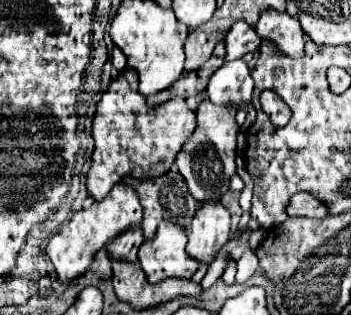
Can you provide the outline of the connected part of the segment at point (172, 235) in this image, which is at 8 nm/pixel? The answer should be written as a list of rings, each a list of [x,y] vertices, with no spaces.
[[[162,220],[154,238],[142,242],[138,262],[150,284],[164,278],[190,278],[200,266],[186,254],[186,228],[170,220]]]

